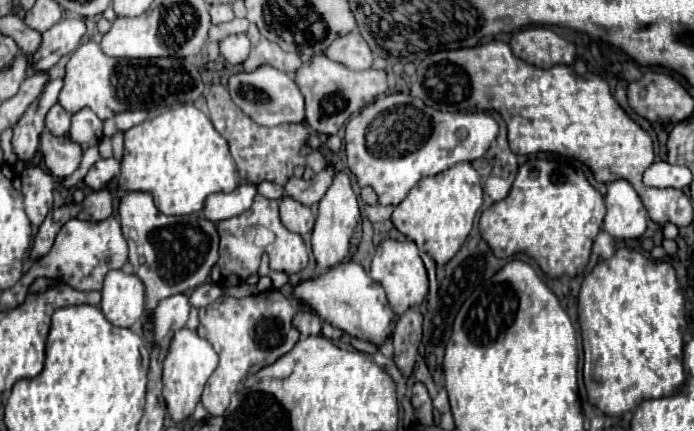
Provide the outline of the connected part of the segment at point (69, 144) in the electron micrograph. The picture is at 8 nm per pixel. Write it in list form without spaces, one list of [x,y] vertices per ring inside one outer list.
[[[45,129],[39,139],[41,139],[39,149],[43,153],[43,161],[55,177],[69,177],[75,171],[75,167],[79,167],[83,151],[69,137],[67,139],[55,137]]]

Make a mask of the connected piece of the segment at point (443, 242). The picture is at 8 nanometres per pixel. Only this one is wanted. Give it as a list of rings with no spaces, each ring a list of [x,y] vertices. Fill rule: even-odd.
[[[457,163],[439,175],[423,177],[395,207],[391,221],[405,237],[413,239],[421,251],[425,251],[439,267],[443,267],[471,233],[473,219],[481,203],[483,189],[479,173],[471,167],[471,163]]]

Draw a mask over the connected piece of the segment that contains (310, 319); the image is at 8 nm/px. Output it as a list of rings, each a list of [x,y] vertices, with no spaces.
[[[299,311],[293,317],[293,327],[301,333],[301,337],[319,335],[321,333],[321,319],[313,311]]]

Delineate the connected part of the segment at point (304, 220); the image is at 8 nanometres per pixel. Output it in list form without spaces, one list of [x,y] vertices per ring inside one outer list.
[[[283,197],[281,203],[279,203],[279,213],[281,213],[281,223],[289,231],[299,233],[299,235],[311,233],[313,223],[315,223],[315,217],[313,217],[313,213],[311,213],[309,207],[297,203],[291,197]]]

